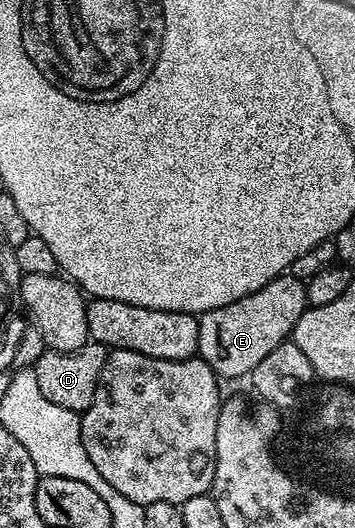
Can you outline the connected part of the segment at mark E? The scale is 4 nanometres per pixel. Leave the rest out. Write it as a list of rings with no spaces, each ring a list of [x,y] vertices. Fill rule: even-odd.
[[[291,272],[280,274],[270,284],[234,300],[234,304],[222,304],[222,308],[208,310],[199,315],[198,354],[221,379],[251,375],[254,368],[278,344],[289,341],[292,330],[298,324],[302,312],[309,307],[305,279],[295,278]]]

